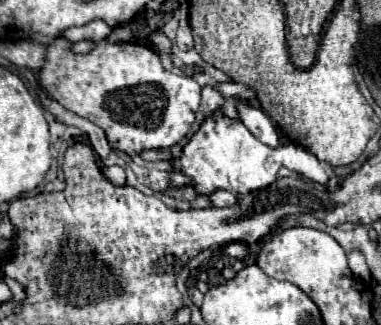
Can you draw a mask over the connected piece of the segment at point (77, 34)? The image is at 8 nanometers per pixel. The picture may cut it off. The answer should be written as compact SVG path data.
M94 19L92 23L86 23L82 27L74 27L74 29L68 29L64 33L66 39L70 39L72 43L76 41L84 41L84 39L90 39L90 41L100 41L100 39L106 39L110 35L112 27L108 27L108 23L104 23L102 19Z

